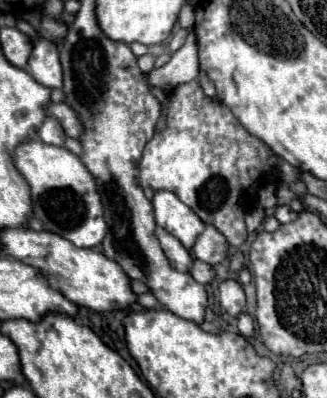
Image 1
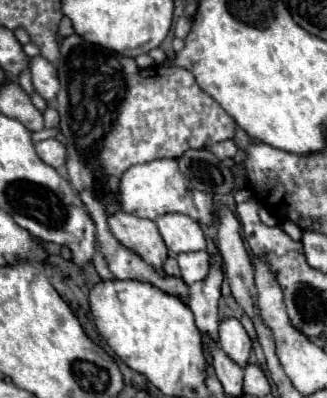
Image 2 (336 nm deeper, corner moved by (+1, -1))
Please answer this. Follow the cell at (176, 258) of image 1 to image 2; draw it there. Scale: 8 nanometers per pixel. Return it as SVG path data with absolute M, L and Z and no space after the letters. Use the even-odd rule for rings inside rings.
M117 211L109 215L109 229L121 245L137 253L153 267L161 267L167 259L167 247L153 221Z

